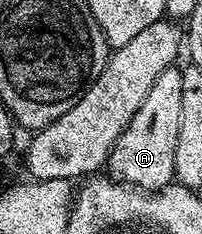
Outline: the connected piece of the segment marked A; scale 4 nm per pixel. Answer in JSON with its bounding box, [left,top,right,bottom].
[108,65,182,191]

